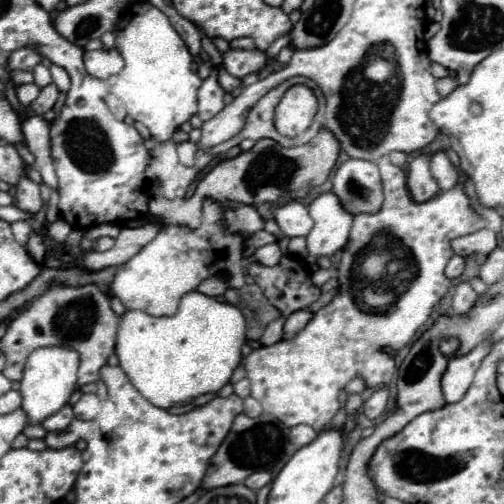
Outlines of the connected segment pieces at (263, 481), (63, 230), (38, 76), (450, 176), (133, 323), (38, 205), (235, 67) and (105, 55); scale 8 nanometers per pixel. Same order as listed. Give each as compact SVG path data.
M256 471L256 473L252 473L252 477L248 477L246 481L244 481L244 485L248 485L250 489L254 489L254 491L258 491L258 489L262 489L264 485L268 485L272 481L272 475L268 473L268 471Z
M58 220L49 226L46 234L53 241L64 242L71 231L72 227L67 222Z
M36 65L36 69L34 69L34 83L36 83L40 89L44 89L46 85L52 83L52 75L50 75L50 71L48 71L44 65Z
M436 153L432 157L432 175L438 181L440 189L452 189L456 181L460 181L460 171L450 163L446 153Z
M190 291L180 299L176 315L152 317L144 311L126 311L118 321L116 357L130 383L156 407L170 409L180 403L220 391L232 377L242 359L242 345L246 341L246 321L240 309L232 303L220 303L200 291Z
M22 173L18 185L14 187L14 197L16 197L16 205L24 211L36 213L42 209L42 199L40 199L40 185L34 183L28 173Z
M230 49L224 55L226 61L226 71L238 79L246 77L248 73L260 71L266 65L266 53L260 53L258 49L254 51L242 51L242 49Z
M116 49L86 51L84 53L84 63L86 63L86 71L92 77L98 77L98 79L108 79L110 75L120 73L120 69L124 67L124 61L122 61L122 57Z

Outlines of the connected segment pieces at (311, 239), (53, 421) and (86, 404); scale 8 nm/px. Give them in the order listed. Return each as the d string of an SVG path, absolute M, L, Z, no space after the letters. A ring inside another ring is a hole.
M332 191L320 193L310 203L308 211L314 219L314 227L306 235L306 245L308 257L316 263L316 257L330 257L346 245L352 227L352 213L342 207L338 195Z
M66 405L66 407L62 407L58 413L54 413L52 417L44 419L44 421L42 421L42 427L44 427L46 431L64 431L64 429L72 423L72 419L74 419L72 407Z
M86 393L74 405L74 413L76 413L78 419L94 419L98 407L100 407L100 399L96 395L92 395L92 393Z

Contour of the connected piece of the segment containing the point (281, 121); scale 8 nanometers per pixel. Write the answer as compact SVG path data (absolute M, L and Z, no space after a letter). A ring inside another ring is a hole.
M306 85L290 87L274 113L274 127L280 135L292 137L304 133L318 111L318 101Z

